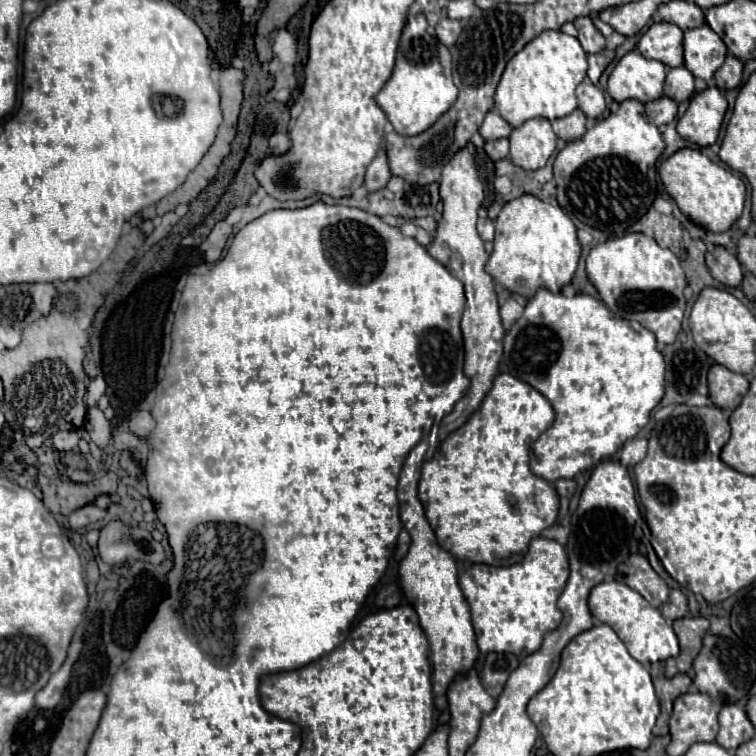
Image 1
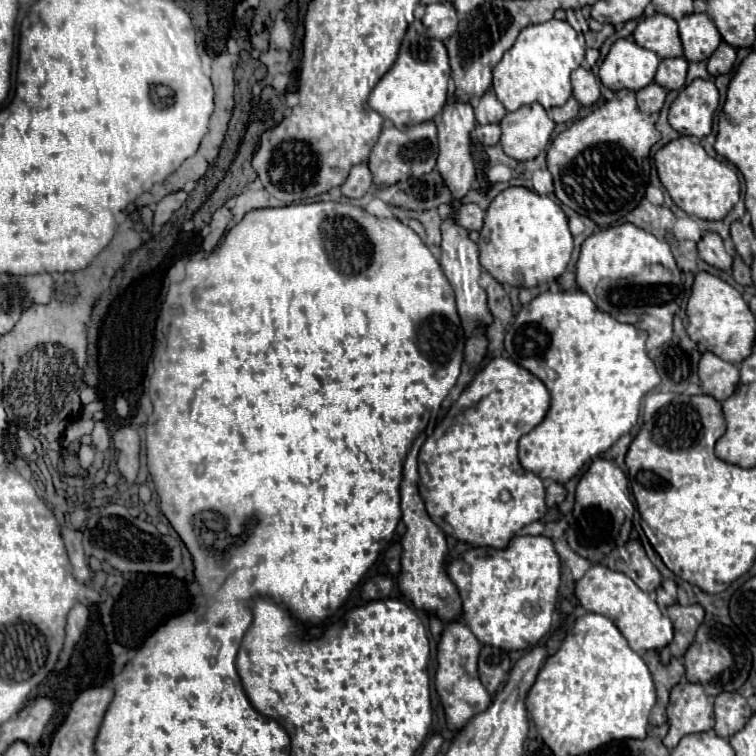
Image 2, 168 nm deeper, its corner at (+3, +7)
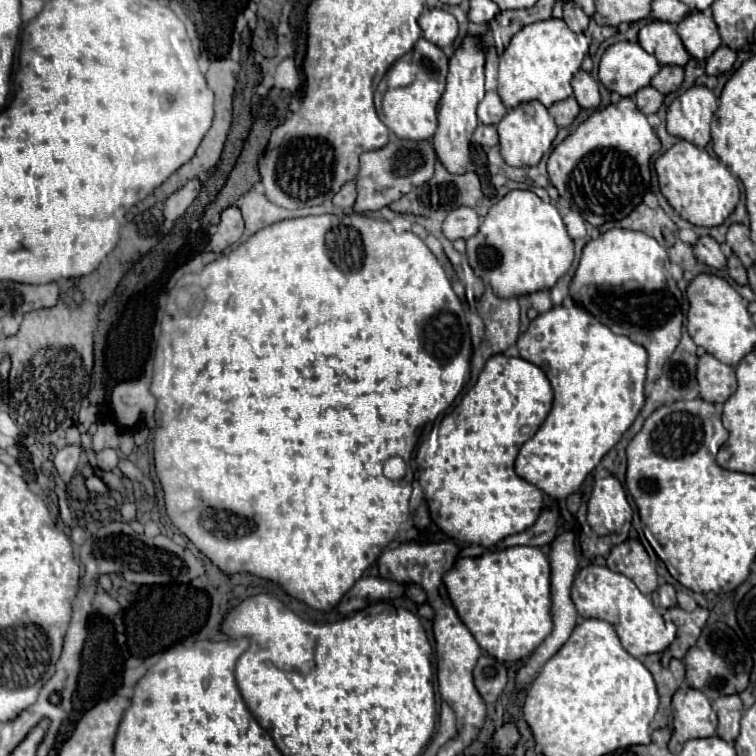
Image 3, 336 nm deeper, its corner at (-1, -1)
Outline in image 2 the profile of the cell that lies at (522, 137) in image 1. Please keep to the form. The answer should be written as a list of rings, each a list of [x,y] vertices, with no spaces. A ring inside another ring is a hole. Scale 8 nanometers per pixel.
[[[541,104],[521,106],[501,122],[503,152],[515,160],[533,160],[551,140],[555,124]]]

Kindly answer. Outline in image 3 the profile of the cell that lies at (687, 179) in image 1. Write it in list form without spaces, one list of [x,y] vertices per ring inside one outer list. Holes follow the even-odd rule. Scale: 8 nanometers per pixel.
[[[679,140],[665,154],[655,160],[655,172],[659,178],[661,194],[673,206],[673,210],[695,226],[719,226],[735,210],[741,190],[731,170],[707,150],[697,148],[685,140]]]

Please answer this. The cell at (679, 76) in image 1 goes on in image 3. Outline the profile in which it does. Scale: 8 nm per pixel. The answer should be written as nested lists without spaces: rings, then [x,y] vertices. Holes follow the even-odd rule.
[[[661,66],[661,70],[651,78],[651,86],[661,94],[669,94],[677,90],[683,82],[683,68],[681,66]]]

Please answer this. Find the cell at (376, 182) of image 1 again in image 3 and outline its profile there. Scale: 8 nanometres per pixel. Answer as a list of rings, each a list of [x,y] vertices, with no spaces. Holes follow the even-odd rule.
[[[351,180],[351,182],[347,182],[335,196],[333,196],[333,206],[337,206],[337,208],[343,208],[343,210],[349,210],[351,206],[353,206],[353,202],[355,202],[355,182]]]

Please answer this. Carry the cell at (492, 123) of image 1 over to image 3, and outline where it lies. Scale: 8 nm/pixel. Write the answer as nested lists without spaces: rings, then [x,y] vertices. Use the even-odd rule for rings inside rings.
[[[489,90],[485,94],[485,98],[477,106],[479,122],[481,124],[497,124],[499,118],[503,118],[503,114],[507,114],[505,104],[501,102],[501,98],[499,98],[499,94],[495,90]]]

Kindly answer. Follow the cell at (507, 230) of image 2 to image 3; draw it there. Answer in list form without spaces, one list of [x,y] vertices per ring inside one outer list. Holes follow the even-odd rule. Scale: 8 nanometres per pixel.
[[[511,190],[495,206],[489,208],[489,212],[483,218],[477,234],[467,240],[465,256],[467,256],[473,272],[479,278],[483,278],[485,282],[489,282],[493,292],[499,298],[513,298],[513,296],[523,296],[523,294],[553,288],[555,282],[573,264],[573,240],[569,238],[567,228],[561,220],[561,214],[557,212],[557,208],[553,204],[543,202],[531,190]]]

